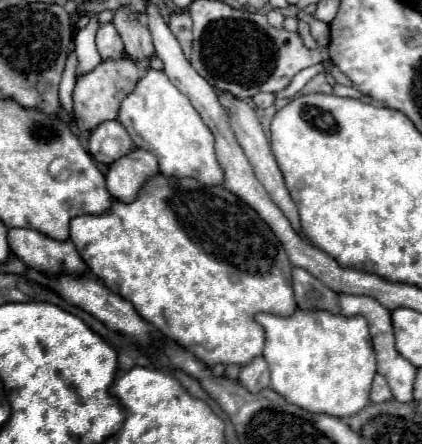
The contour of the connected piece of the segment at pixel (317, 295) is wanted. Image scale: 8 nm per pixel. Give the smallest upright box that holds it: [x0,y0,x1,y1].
[292,267,340,311]

